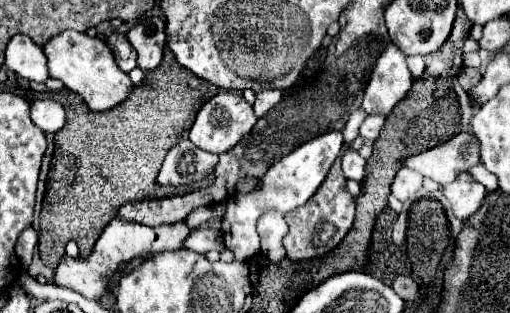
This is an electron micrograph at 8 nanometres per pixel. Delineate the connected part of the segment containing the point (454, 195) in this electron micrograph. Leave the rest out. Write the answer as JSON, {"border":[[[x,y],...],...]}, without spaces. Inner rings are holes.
{"border":[[[461,172],[455,182],[449,184],[449,192],[445,192],[447,200],[453,206],[453,214],[459,216],[459,220],[467,220],[469,216],[473,216],[479,210],[485,194],[485,186],[475,182],[467,172]]]}

